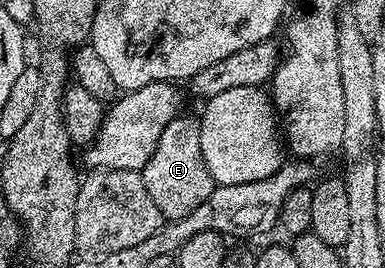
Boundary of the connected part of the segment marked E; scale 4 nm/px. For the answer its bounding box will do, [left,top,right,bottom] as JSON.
[140,116,214,222]

